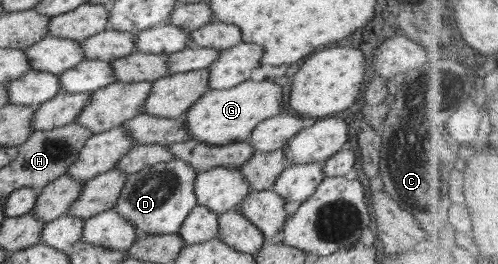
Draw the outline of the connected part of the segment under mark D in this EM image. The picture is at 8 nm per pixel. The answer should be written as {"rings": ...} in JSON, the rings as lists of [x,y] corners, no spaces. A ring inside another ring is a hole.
{"rings":[[[180,159],[159,162],[138,172],[127,173],[123,189],[113,208],[134,225],[140,236],[178,233],[185,218],[197,206],[194,194],[197,174],[195,169]]]}

